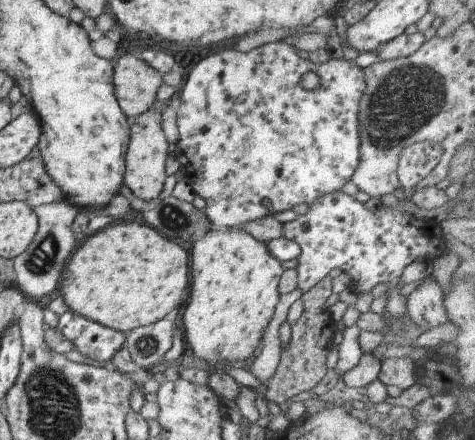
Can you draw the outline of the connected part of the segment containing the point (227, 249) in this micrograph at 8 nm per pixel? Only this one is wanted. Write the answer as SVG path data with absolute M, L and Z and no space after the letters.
M241 229L212 230L192 247L190 299L186 303L186 321L182 315L179 326L193 354L207 365L216 368L242 361L261 349L266 328L280 301L278 283L284 271L282 262L270 255L264 243Z

